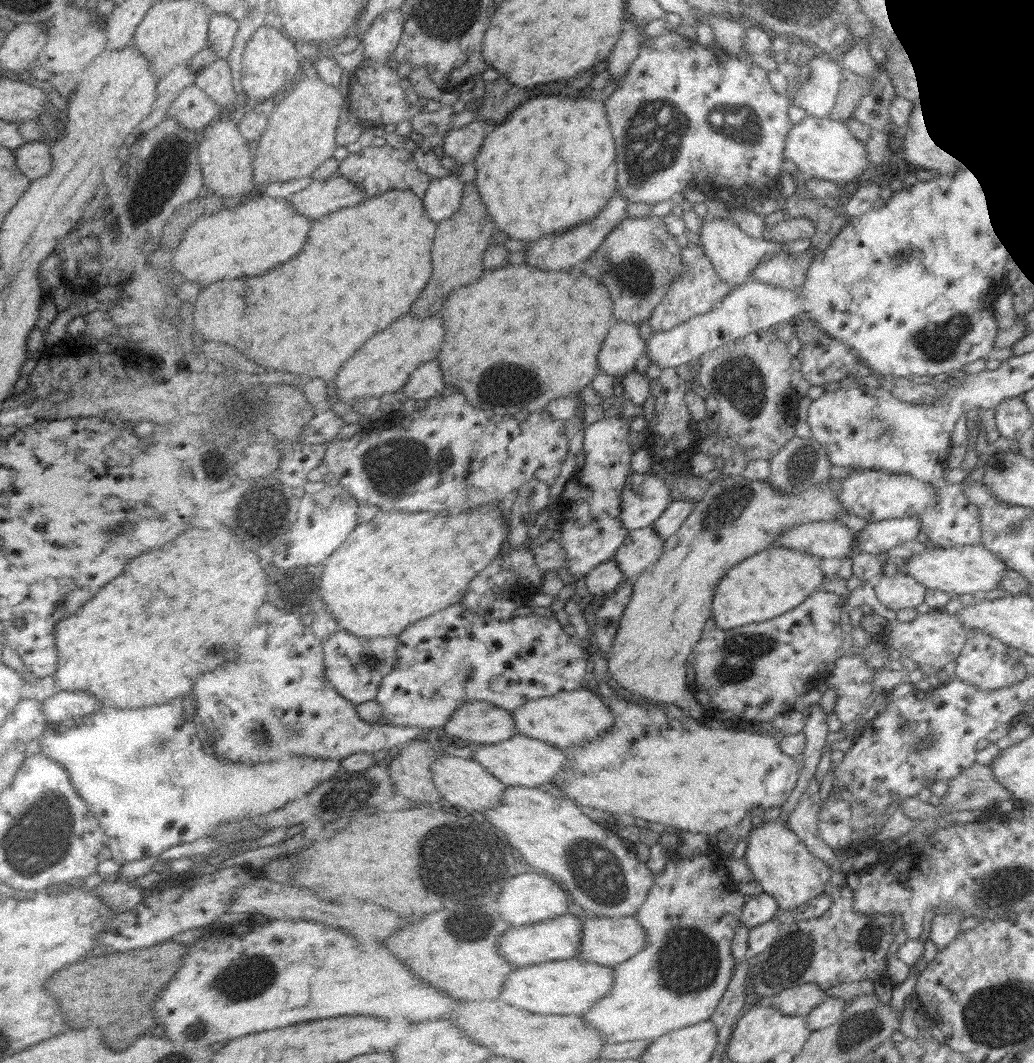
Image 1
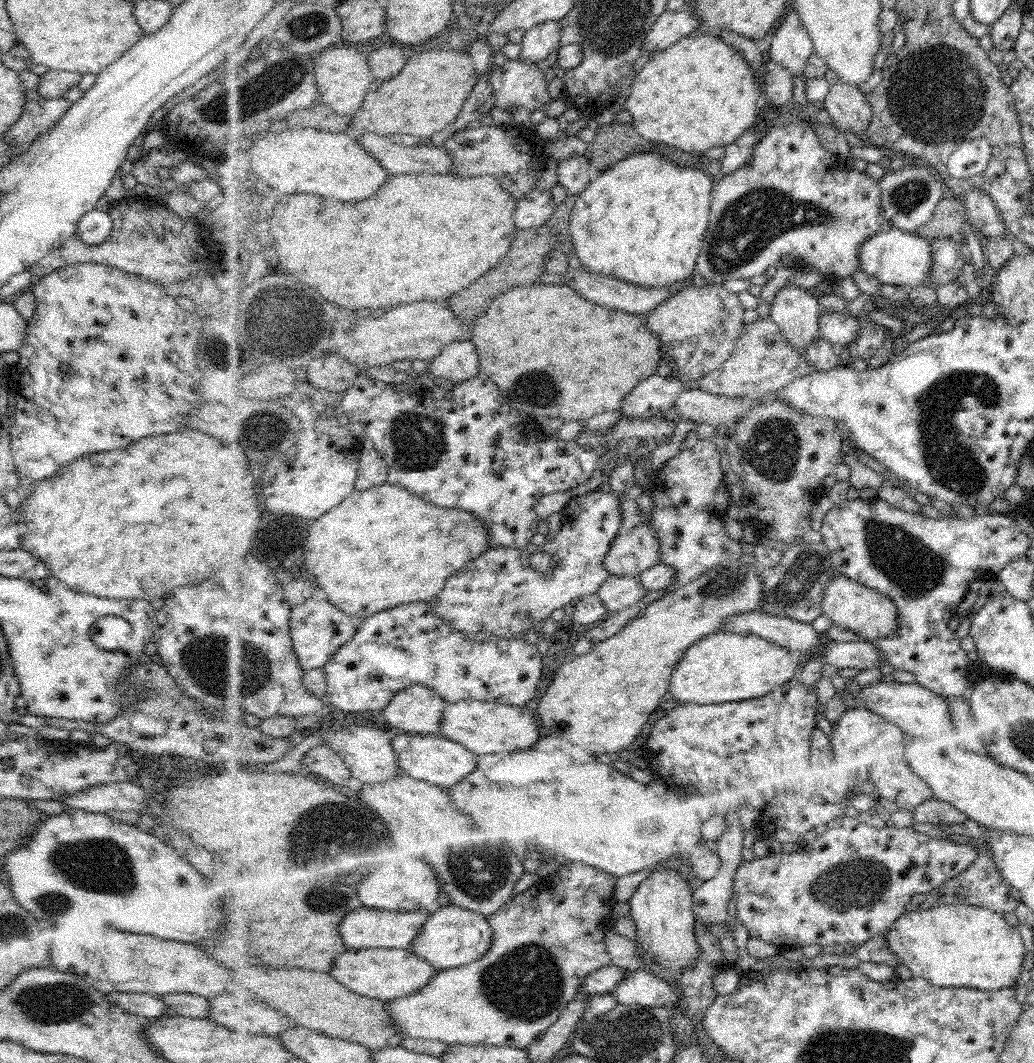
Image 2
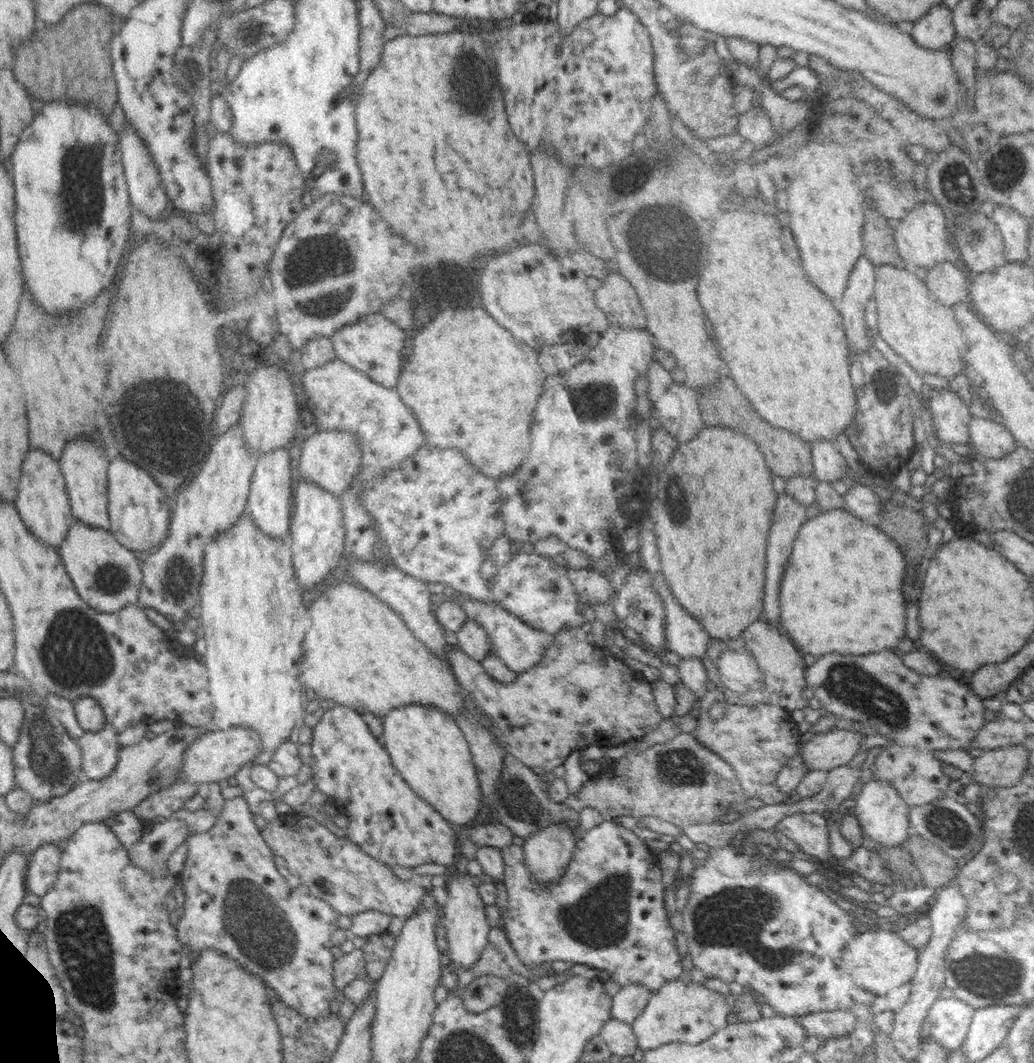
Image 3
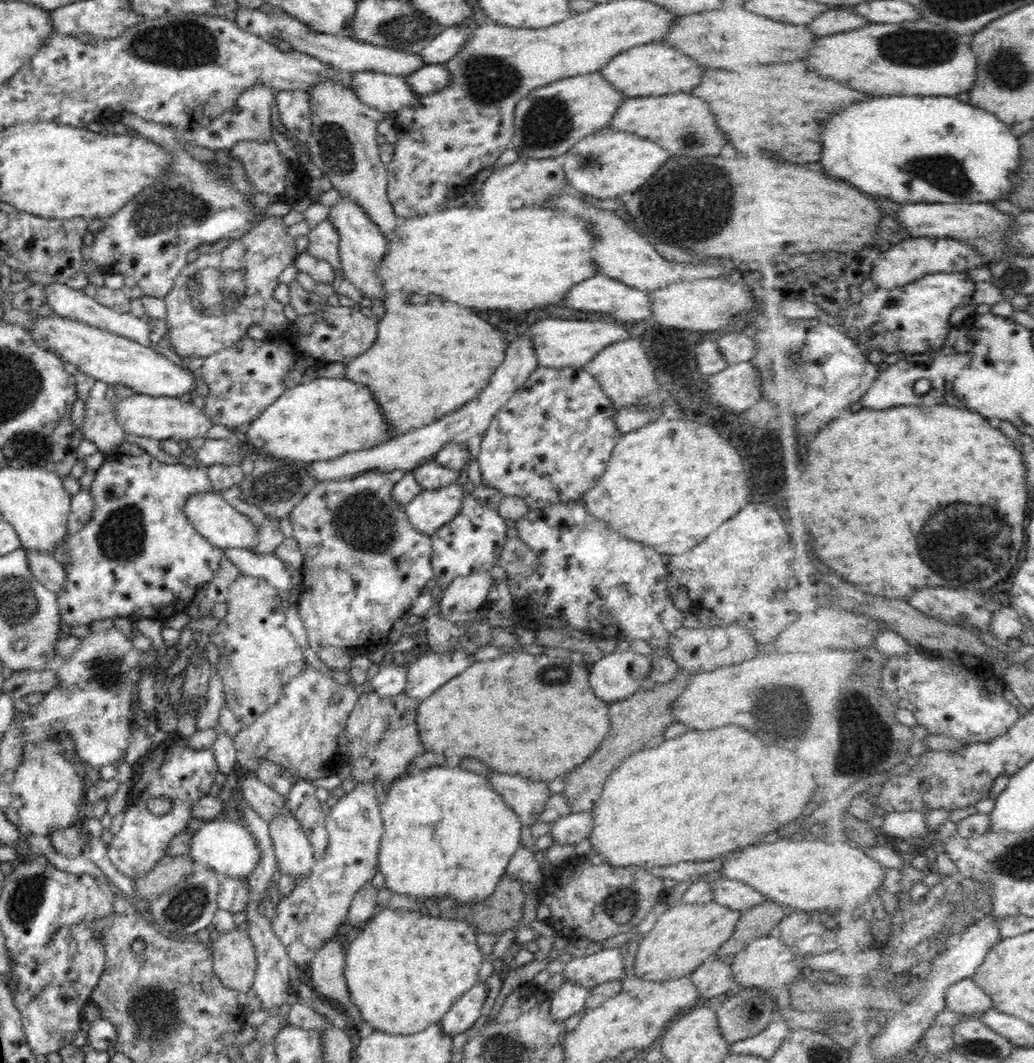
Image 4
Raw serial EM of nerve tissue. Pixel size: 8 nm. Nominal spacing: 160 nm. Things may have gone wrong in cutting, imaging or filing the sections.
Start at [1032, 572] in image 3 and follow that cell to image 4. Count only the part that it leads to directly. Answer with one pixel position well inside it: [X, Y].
[461, 1016]

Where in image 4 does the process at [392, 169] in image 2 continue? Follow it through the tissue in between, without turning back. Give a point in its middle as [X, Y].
[736, 896]

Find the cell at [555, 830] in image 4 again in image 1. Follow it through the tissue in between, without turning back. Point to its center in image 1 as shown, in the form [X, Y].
[444, 197]

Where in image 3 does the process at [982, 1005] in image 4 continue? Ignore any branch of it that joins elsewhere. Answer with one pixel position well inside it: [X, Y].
[934, 29]

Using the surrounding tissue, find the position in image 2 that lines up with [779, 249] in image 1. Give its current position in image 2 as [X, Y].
[848, 348]

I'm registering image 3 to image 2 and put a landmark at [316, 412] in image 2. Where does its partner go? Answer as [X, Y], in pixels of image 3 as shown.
[595, 297]

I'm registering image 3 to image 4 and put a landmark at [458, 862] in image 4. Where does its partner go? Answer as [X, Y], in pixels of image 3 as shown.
[854, 563]

